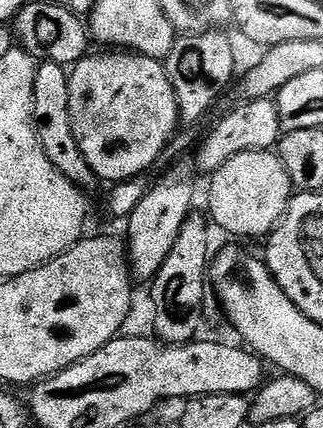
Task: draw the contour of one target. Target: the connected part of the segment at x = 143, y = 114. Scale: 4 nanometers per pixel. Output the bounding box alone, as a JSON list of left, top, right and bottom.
[69,53,179,185]

